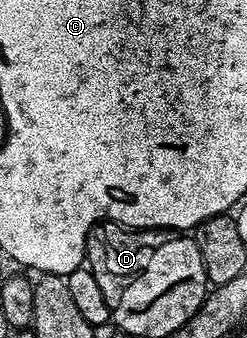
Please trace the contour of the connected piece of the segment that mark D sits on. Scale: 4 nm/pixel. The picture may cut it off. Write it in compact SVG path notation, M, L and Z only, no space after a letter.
M104 220L92 225L85 236L85 261L95 275L95 283L99 283L99 291L103 291L103 299L107 299L110 314L119 310L129 288L150 272L153 257L165 245L186 241L189 236L188 232L176 229L134 229L116 221Z

